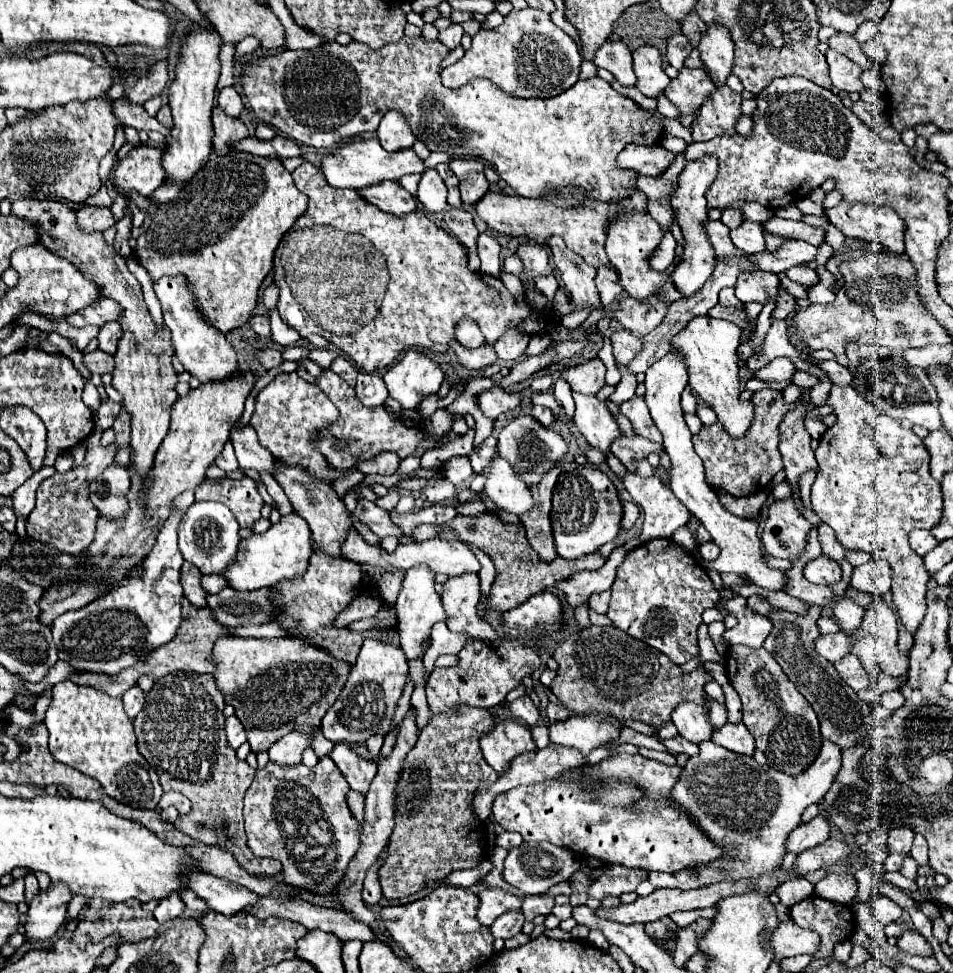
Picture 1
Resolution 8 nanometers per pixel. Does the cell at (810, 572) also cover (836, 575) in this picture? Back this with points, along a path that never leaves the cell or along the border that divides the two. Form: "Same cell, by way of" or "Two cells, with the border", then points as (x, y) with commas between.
Same cell, by way of (829, 575)

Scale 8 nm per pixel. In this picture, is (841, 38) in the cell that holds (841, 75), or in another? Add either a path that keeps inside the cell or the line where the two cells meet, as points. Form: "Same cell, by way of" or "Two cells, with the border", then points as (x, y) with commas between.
Two cells, with the border (830, 49), (849, 57), (861, 70)

